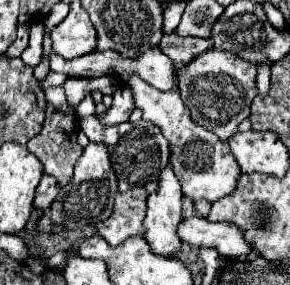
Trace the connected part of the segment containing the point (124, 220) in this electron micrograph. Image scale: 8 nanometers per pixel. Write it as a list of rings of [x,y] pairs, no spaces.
[[[143,187],[129,189],[127,193],[117,193],[117,215],[111,215],[107,221],[95,225],[99,235],[103,235],[113,247],[123,243],[127,237],[143,237],[147,197],[149,193]]]

